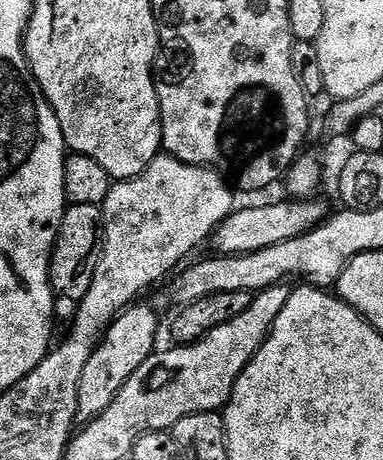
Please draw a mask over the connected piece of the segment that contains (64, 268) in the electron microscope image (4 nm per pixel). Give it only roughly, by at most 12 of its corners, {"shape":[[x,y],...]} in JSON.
{"shape":[[70,204],[51,254],[51,289],[89,293],[105,241],[102,206]]}

